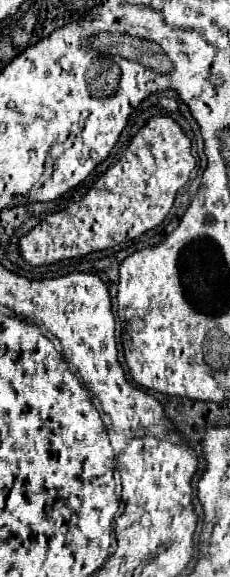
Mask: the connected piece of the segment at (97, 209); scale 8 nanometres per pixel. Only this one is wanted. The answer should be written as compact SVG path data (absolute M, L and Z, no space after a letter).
M170 116L150 118L132 138L122 162L114 164L80 202L50 214L44 222L20 236L18 250L22 260L30 266L54 264L86 256L94 250L112 248L144 234L162 224L194 166L196 160L192 156L190 138L184 130Z

